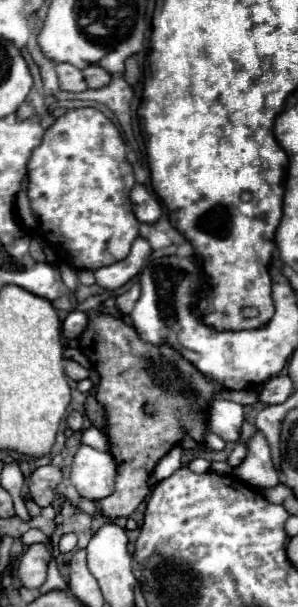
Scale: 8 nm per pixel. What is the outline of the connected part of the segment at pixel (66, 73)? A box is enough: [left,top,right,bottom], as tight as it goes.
[56,64,88,92]

